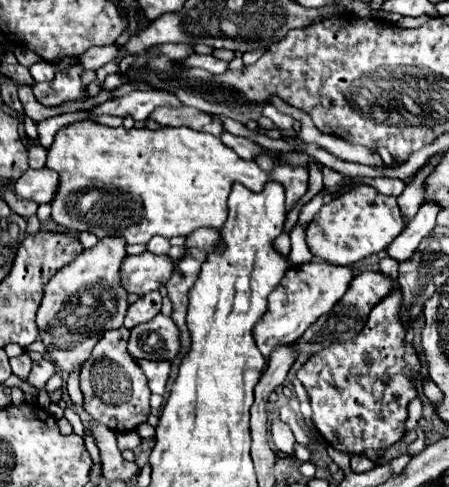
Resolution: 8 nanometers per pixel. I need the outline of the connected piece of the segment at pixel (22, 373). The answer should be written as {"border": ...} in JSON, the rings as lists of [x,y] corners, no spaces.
{"border":[[[24,353],[24,355],[20,355],[20,357],[10,359],[10,365],[12,365],[12,373],[14,373],[20,381],[26,381],[26,377],[28,377],[28,373],[30,373],[30,369],[32,369],[32,359]]]}

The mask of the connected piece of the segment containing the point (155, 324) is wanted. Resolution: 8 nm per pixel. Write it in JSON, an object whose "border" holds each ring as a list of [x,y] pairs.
{"border":[[[162,313],[130,331],[128,351],[136,359],[174,361],[180,353],[180,331],[174,321]]]}

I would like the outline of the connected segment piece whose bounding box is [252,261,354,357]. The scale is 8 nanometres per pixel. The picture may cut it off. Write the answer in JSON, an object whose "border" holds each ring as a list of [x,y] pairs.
{"border":[[[320,261],[304,263],[290,267],[288,273],[284,275],[284,281],[272,291],[272,297],[268,297],[268,313],[260,319],[260,325],[252,329],[254,341],[264,357],[272,353],[272,349],[280,345],[288,345],[298,341],[304,331],[324,313],[328,313],[340,297],[346,293],[354,273],[348,267],[338,267],[338,265],[328,265]]]}

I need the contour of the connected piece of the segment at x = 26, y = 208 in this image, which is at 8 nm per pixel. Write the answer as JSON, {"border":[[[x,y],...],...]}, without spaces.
{"border":[[[4,193],[4,201],[8,203],[8,207],[14,213],[22,215],[24,219],[28,219],[30,215],[34,215],[36,209],[38,209],[38,205],[34,201],[20,201],[20,197],[16,197],[16,193]]]}

